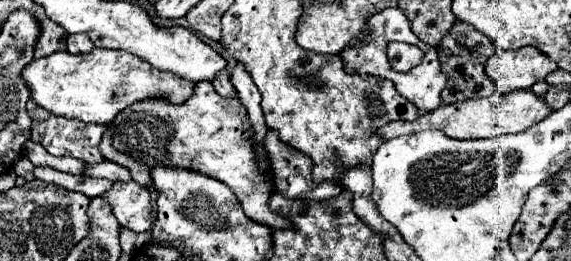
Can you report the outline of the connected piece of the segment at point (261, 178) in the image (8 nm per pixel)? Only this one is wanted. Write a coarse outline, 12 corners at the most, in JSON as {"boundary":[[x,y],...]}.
{"boundary":[[199,82],[181,106],[133,104],[111,122],[113,146],[149,168],[217,178],[251,220],[269,208],[245,106]]}

